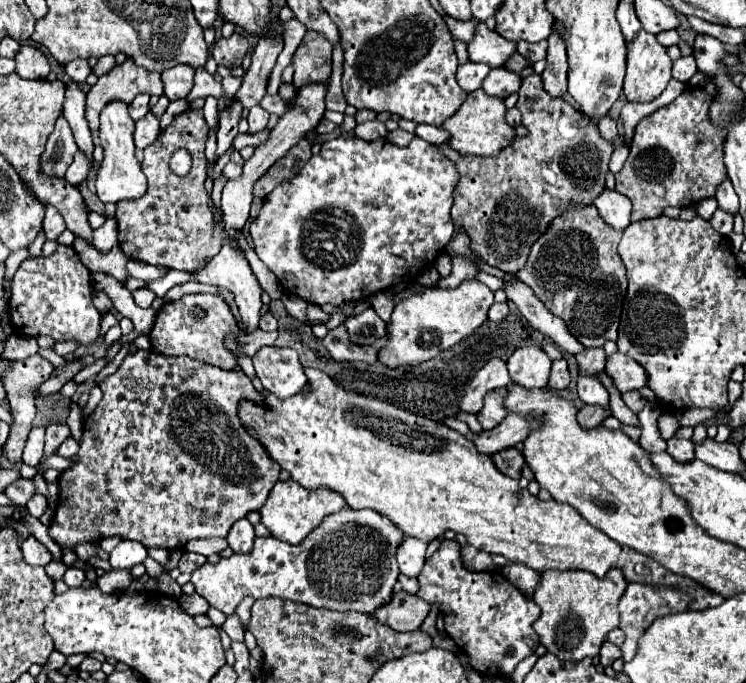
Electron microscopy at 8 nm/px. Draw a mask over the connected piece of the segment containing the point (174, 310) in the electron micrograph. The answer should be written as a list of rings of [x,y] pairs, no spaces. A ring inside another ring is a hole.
[[[191,293],[183,295],[177,301],[165,303],[155,317],[155,325],[149,333],[151,345],[155,351],[169,355],[169,357],[191,357],[221,369],[233,369],[235,355],[231,355],[223,347],[223,339],[227,333],[235,331],[239,325],[229,309],[229,305],[219,295],[205,295],[205,293]]]

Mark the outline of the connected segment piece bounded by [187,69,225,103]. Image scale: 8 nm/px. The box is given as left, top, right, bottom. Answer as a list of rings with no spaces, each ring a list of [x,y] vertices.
[[[197,69],[195,85],[187,95],[187,103],[193,103],[193,99],[197,97],[209,97],[209,95],[215,99],[221,99],[225,93],[223,93],[223,87],[213,79],[211,73],[207,73],[205,69]]]

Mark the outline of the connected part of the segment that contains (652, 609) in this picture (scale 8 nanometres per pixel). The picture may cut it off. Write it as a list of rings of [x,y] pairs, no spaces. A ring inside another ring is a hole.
[[[629,583],[627,591],[623,593],[619,601],[619,613],[621,613],[621,631],[625,633],[625,643],[621,645],[623,661],[633,659],[639,647],[639,637],[647,631],[647,627],[669,613],[681,613],[681,611],[703,611],[709,607],[721,605],[725,599],[709,589],[693,589],[693,591],[681,591],[677,587],[649,587],[647,583]]]

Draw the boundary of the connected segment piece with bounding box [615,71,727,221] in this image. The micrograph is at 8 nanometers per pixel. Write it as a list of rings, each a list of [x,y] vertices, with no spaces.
[[[697,71],[689,83],[673,103],[643,117],[635,127],[629,157],[615,175],[617,191],[633,203],[631,221],[657,217],[669,205],[693,207],[707,197],[715,197],[717,185],[727,179],[723,163],[727,131],[709,119],[709,99],[713,97],[703,89],[709,79]]]

